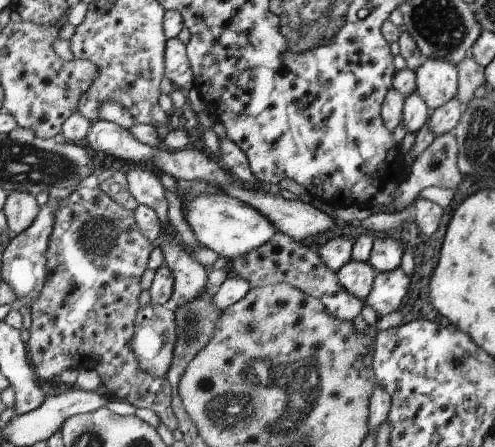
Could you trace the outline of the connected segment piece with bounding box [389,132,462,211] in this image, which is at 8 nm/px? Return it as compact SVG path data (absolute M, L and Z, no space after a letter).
M453 132L435 137L428 145L428 148L413 160L408 179L395 188L395 195L392 195L392 202L389 206L389 210L404 210L404 208L410 206L412 202L415 202L419 192L424 190L424 188L428 188L428 186L442 186L455 190L458 184L460 184L460 180L462 180L462 174L457 165L457 152L457 138Z

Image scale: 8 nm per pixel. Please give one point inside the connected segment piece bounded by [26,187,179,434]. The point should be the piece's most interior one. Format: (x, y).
(84, 318)

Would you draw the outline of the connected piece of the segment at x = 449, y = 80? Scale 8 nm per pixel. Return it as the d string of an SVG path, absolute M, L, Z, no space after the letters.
M423 59L421 67L415 72L417 89L422 100L429 106L431 112L450 102L456 95L459 85L457 65L440 59Z

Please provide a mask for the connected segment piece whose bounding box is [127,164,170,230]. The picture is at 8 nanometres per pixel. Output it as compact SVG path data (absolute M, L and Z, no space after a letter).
M135 165L127 175L129 191L133 194L139 205L149 206L161 220L163 228L166 230L168 226L168 202L166 202L166 194L164 194L164 185L160 184L158 176L144 168L142 165Z

